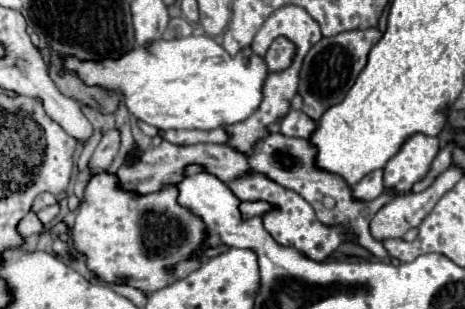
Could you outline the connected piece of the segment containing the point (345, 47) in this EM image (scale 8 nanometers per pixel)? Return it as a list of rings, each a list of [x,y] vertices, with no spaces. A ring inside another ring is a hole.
[[[366,28],[366,30],[350,30],[342,32],[332,38],[322,38],[318,44],[310,48],[310,52],[304,58],[302,72],[300,72],[300,86],[298,94],[304,98],[302,110],[312,118],[318,120],[320,112],[328,108],[328,104],[338,104],[344,100],[344,92],[352,88],[356,76],[362,72],[370,48],[380,40],[382,32],[378,28]]]

